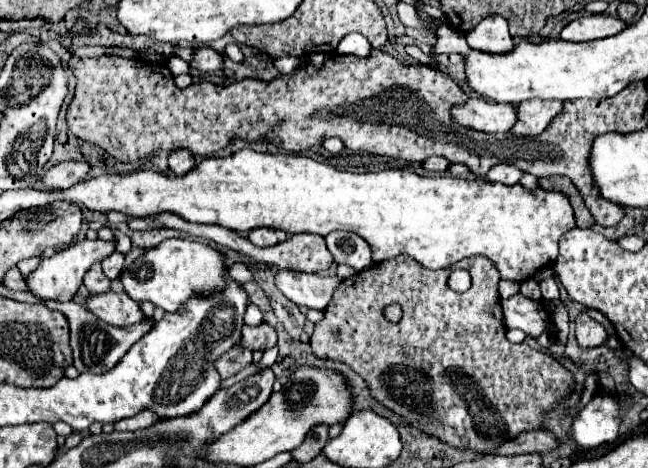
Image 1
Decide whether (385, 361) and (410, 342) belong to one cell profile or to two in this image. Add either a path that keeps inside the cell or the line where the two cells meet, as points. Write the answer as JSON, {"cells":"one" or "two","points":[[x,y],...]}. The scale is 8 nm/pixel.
{"cells":"one","points":[[402,358]]}

